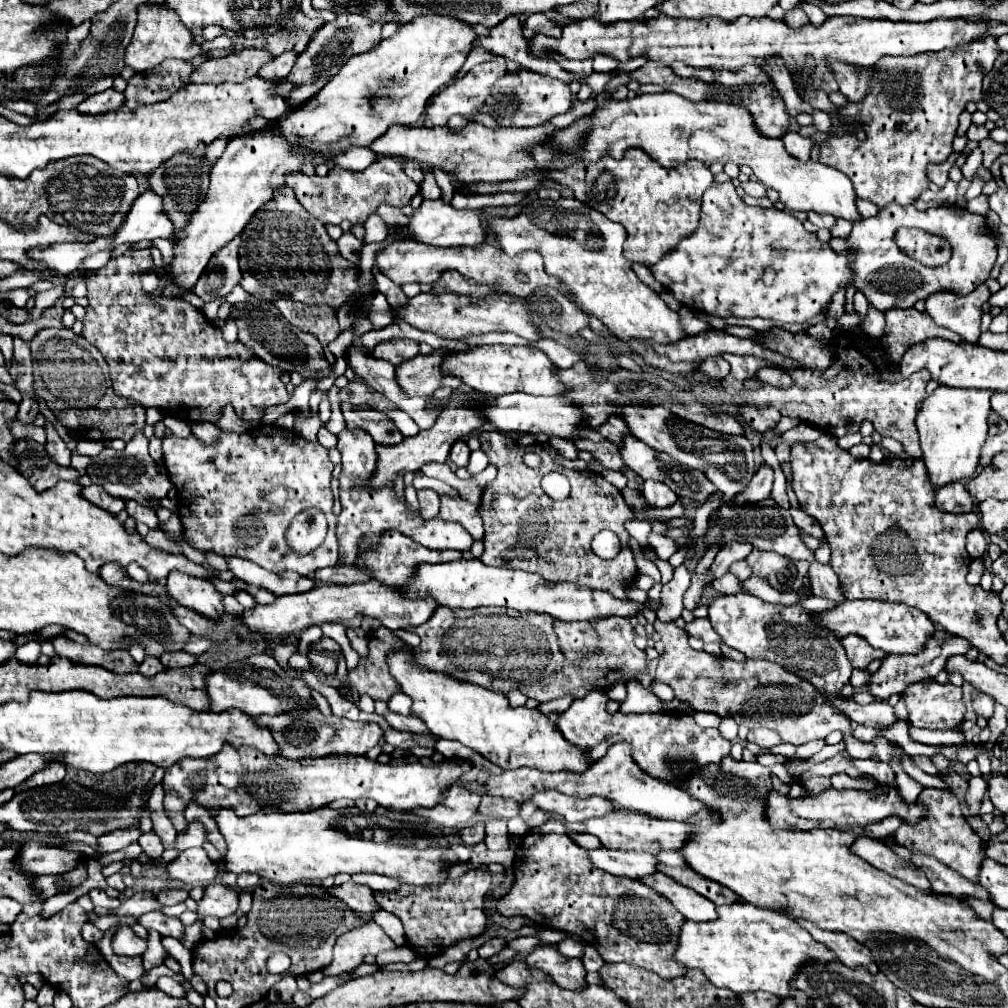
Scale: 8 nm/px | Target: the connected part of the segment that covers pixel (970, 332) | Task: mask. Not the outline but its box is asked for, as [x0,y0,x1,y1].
[925,285,991,343]

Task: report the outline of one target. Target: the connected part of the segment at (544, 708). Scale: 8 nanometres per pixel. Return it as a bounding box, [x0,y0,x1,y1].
[537,693,574,716]

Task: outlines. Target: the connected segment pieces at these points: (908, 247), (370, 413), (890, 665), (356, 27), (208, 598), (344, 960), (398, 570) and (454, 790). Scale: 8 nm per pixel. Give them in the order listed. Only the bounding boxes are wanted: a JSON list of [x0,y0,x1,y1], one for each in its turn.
[[895,228,951,267],[341,401,403,445],[869,637,969,699],[279,13,373,111],[167,571,225,617],[321,921,397,975],[357,531,461,585],[415,785,481,827]]

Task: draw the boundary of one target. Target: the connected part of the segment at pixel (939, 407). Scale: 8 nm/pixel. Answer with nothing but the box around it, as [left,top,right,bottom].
[917,385,998,487]

